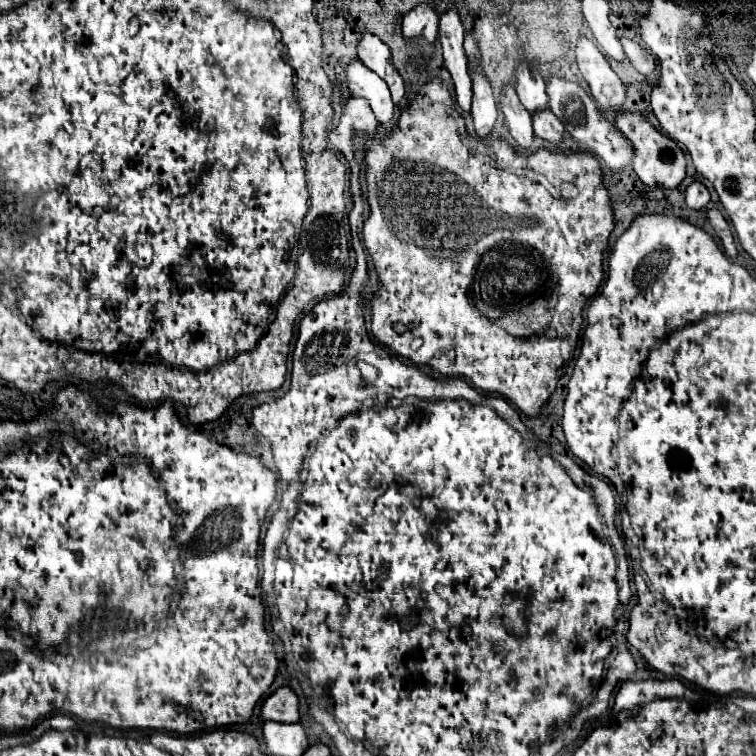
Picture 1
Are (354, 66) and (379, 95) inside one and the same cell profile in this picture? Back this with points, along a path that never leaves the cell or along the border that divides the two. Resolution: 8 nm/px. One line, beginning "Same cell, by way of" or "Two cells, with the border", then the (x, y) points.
Same cell, by way of (365, 81)

